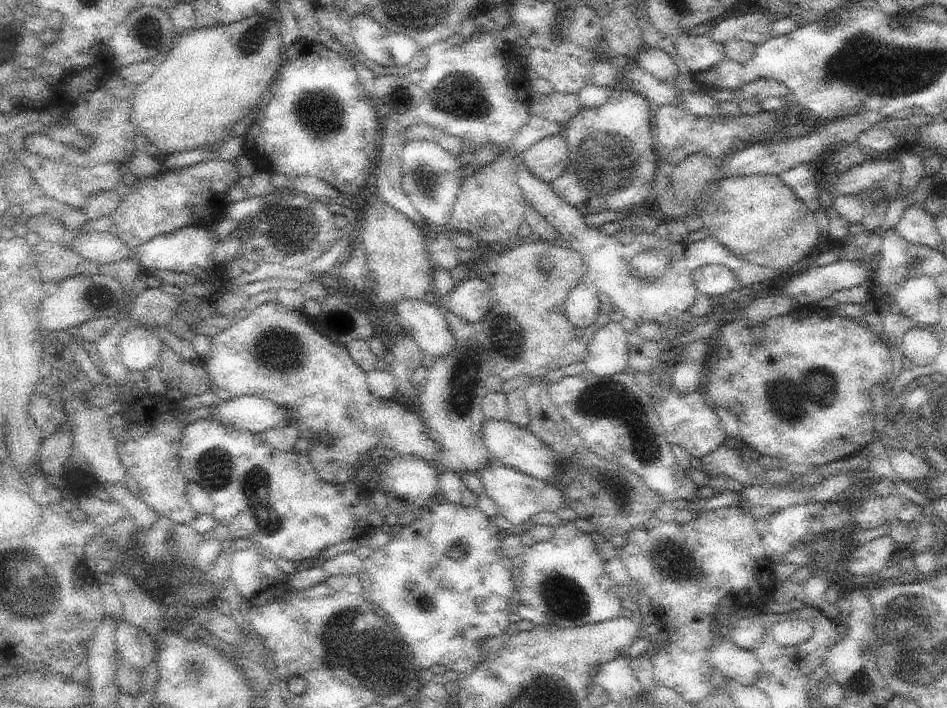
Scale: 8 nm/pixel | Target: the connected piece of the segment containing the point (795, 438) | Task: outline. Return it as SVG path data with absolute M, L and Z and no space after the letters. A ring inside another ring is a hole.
M818 305L799 306L792 313L782 316L775 316L761 322L763 331L761 332L761 339L753 340L751 335L752 322L746 317L739 318L735 316L726 316L721 319L721 325L717 332L717 337L721 346L719 347L719 362L717 364L716 372L709 378L709 383L703 390L718 406L725 406L728 408L734 402L738 402L741 406L741 413L737 416L739 420L739 436L746 445L752 446L760 455L768 455L771 458L780 458L780 460L787 460L789 463L806 464L819 467L823 464L830 464L835 460L848 458L862 451L867 444L873 442L876 428L880 423L880 419L876 416L876 409L872 406L872 398L870 398L870 390L876 384L883 384L888 387L891 382L892 371L892 357L889 348L880 341L875 333L876 329L872 331L860 326L856 320L851 319L846 314L838 316L833 309L824 308Z

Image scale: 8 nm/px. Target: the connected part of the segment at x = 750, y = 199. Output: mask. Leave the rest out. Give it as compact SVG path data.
M736 175L722 180L715 193L709 197L709 203L702 212L703 226L714 235L721 245L732 254L759 267L770 267L780 272L790 272L805 256L818 251L820 231L813 210L778 175Z

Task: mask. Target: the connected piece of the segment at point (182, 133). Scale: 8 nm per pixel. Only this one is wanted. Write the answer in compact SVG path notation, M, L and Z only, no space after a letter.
M252 15L226 26L194 28L187 34L179 35L166 59L155 67L148 81L137 86L130 100L130 120L135 126L135 134L144 135L150 151L161 159L197 148L212 153L233 135L232 128L238 120L256 110L262 95L280 72L285 50L282 29L279 19Z

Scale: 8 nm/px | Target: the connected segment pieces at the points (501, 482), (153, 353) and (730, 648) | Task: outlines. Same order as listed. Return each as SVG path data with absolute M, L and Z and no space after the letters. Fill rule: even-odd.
M495 459L479 472L479 477L483 482L487 496L494 500L497 506L497 514L504 516L513 526L531 520L532 516L540 514L542 511L556 512L567 506L563 494L555 486L534 478L532 475L510 468Z
M130 327L120 344L120 358L130 370L146 372L160 362L164 345L149 327Z
M714 634L711 646L711 663L728 680L742 686L756 686L761 673L761 662L754 651L739 647L734 641Z

